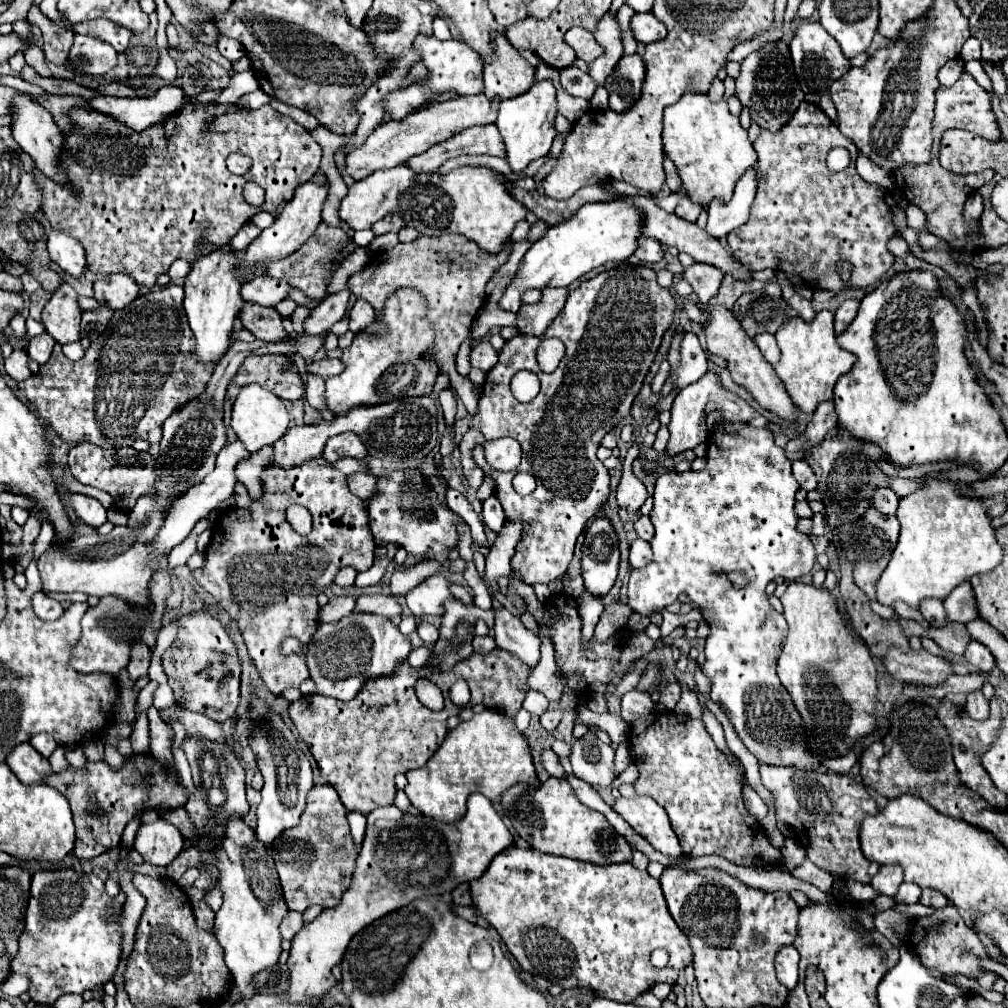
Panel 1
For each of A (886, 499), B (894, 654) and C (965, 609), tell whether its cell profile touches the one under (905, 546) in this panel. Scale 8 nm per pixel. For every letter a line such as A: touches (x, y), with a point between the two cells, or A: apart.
A: touches (897, 506)
B: apart
C: touches (955, 588)

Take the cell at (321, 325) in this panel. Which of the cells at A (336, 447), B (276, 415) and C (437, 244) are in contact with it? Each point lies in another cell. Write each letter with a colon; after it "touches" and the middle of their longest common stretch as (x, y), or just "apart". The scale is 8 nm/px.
A: apart
B: apart
C: touches (349, 292)

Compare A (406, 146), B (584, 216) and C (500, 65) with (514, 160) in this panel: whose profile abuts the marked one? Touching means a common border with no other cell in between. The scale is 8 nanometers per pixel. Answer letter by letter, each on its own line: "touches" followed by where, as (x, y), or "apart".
A: touches (497, 111)
B: apart
C: touches (521, 93)

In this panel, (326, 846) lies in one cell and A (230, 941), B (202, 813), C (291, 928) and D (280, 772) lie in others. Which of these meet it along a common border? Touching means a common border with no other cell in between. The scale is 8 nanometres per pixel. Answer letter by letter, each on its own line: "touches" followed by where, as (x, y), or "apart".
A: touches (279, 878)
B: apart
C: touches (296, 910)
D: touches (298, 820)

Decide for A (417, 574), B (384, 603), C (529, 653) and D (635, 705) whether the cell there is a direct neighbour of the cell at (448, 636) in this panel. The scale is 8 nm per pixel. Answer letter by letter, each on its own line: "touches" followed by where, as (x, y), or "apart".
A: apart
B: apart
C: touches (494, 620)
D: apart

